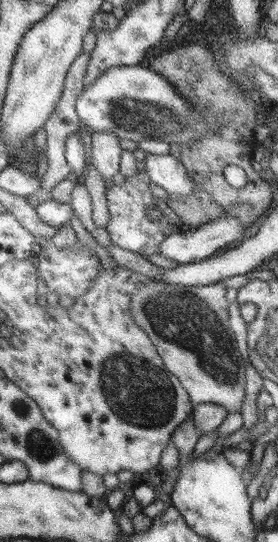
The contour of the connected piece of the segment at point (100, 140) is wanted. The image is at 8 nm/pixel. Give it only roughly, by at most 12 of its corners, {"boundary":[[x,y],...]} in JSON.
{"boundary":[[91,131],[93,165],[104,180],[119,172],[120,138]]}

